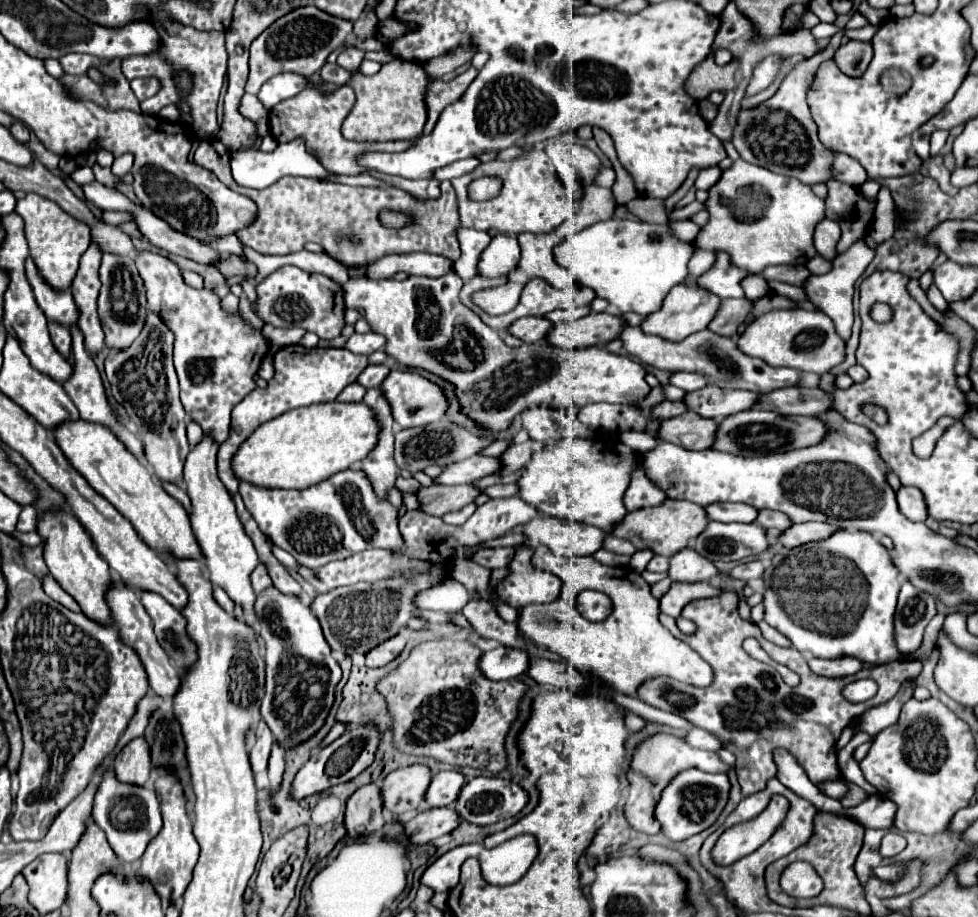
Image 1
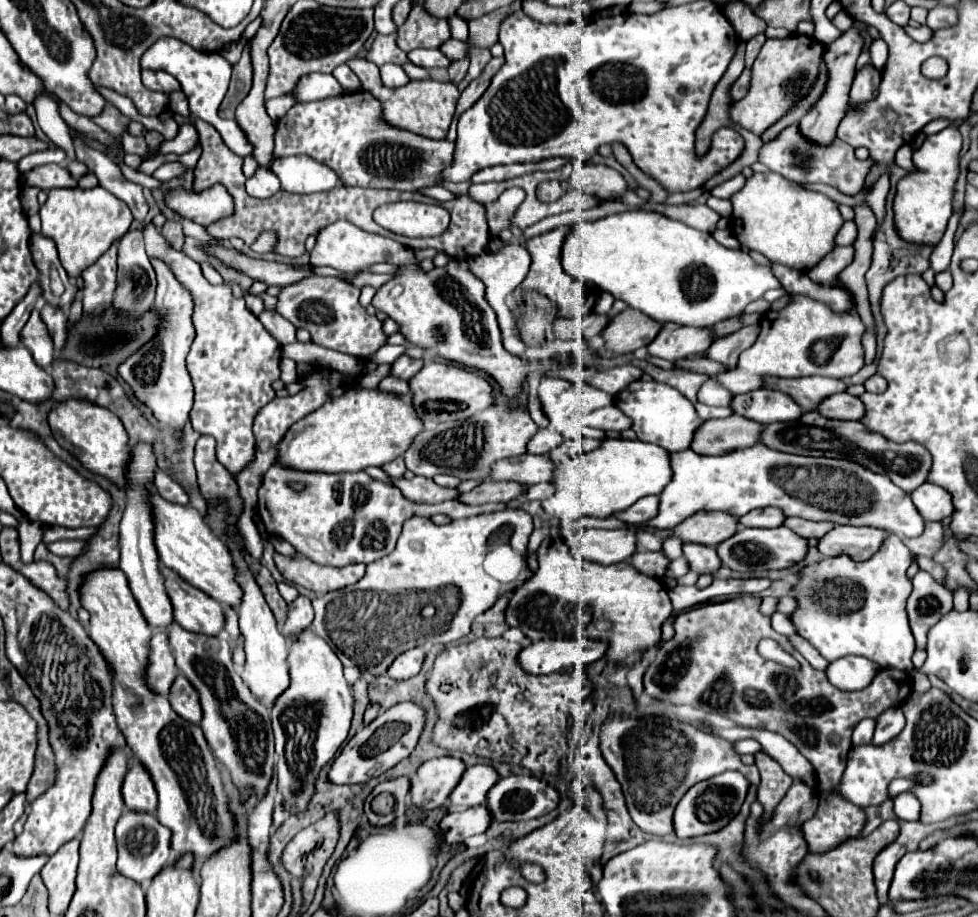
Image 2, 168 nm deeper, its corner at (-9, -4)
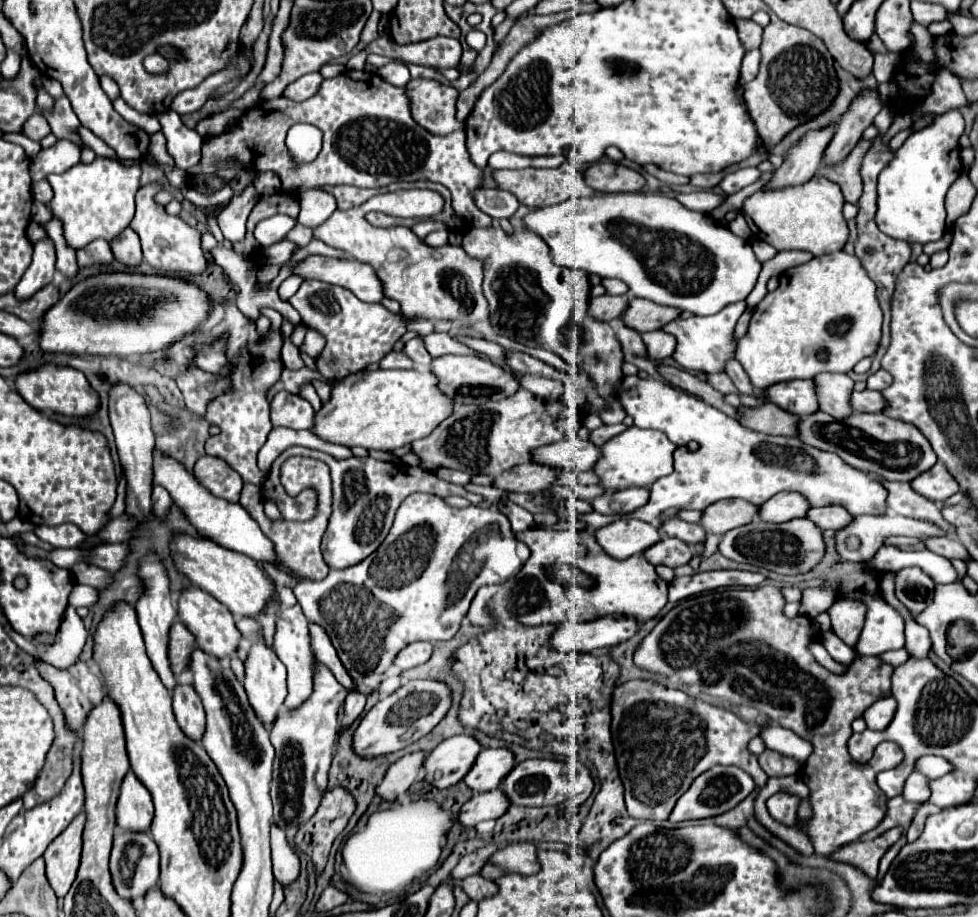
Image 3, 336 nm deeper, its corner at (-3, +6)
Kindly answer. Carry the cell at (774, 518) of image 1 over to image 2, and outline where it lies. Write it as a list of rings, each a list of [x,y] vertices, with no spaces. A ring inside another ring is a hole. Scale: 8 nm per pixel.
[[[787,517],[785,519],[785,527],[789,527],[789,529],[793,529],[797,535],[801,535],[801,537],[815,537],[815,539],[819,539],[819,537],[823,537],[829,529],[833,529],[835,527],[835,523],[829,523],[829,521],[819,521],[819,523],[815,523],[815,521],[807,521],[807,519],[801,519],[801,517]]]

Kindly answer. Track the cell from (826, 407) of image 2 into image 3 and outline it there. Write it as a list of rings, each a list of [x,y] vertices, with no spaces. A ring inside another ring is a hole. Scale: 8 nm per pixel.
[[[853,391],[851,395],[853,409],[859,413],[881,413],[887,409],[887,399],[883,397],[881,391]]]

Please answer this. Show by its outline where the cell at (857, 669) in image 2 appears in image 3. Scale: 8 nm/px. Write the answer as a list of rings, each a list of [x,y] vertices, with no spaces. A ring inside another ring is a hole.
[[[827,631],[827,633],[823,633],[821,635],[821,643],[825,645],[825,649],[833,655],[833,659],[835,661],[839,661],[839,663],[845,663],[845,665],[849,665],[851,661],[853,661],[853,657],[855,657],[855,653],[853,653],[853,649],[851,647],[847,647],[833,631]]]

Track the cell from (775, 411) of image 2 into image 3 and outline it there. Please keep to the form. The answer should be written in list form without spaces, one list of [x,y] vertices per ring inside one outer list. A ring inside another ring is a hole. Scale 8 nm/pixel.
[[[813,379],[777,383],[777,385],[769,387],[765,391],[765,395],[771,403],[775,403],[781,409],[795,413],[799,417],[819,411],[819,401],[817,401],[817,395],[815,395]]]

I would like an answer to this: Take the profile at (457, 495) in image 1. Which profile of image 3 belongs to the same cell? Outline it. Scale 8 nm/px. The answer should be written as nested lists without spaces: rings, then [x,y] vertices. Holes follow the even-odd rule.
[[[525,463],[505,471],[499,479],[495,479],[495,487],[501,487],[509,493],[541,493],[555,483],[559,473],[559,469],[541,463]]]

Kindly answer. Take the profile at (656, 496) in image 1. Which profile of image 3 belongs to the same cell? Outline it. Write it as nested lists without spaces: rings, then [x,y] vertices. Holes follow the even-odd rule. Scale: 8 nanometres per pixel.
[[[629,487],[627,491],[605,493],[593,499],[593,509],[601,515],[629,515],[649,501],[649,491],[643,487]]]

